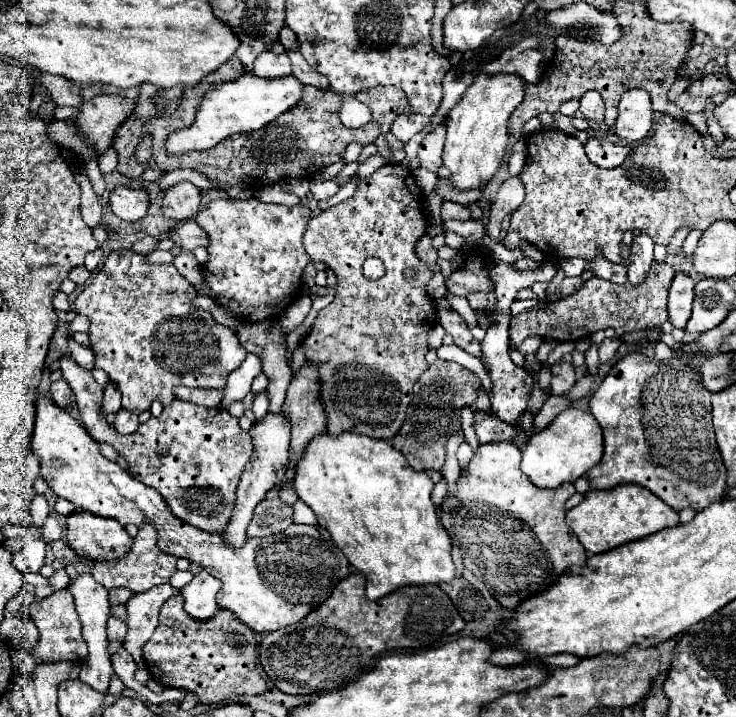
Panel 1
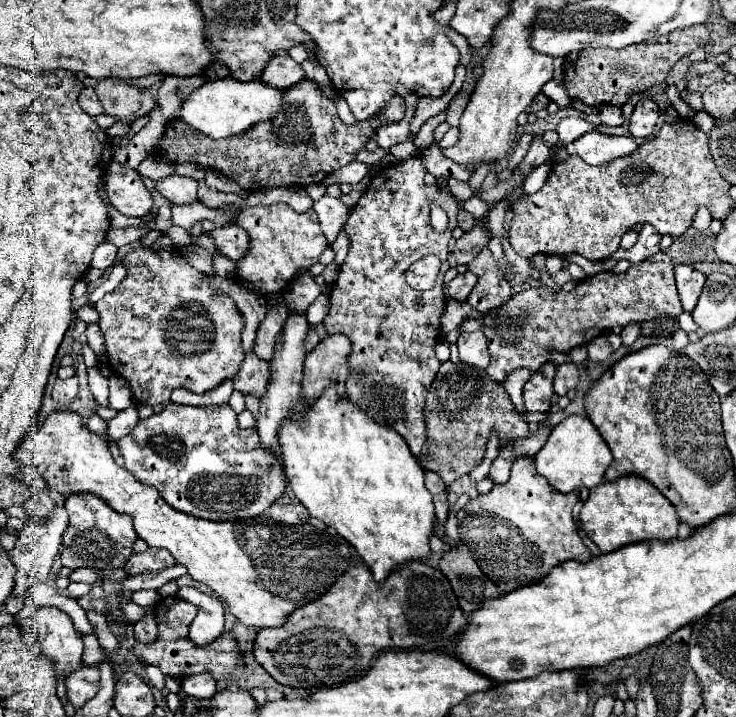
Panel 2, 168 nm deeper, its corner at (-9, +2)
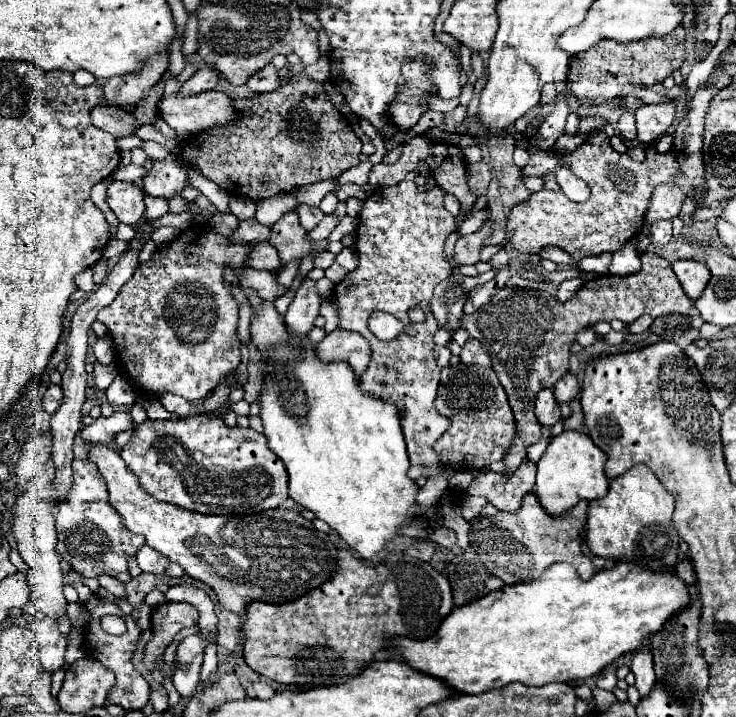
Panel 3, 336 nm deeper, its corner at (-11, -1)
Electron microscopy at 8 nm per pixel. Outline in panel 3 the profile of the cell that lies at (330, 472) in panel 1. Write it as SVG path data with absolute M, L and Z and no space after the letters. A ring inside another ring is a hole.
M263 302L259 312L253 316L251 320L251 326L249 326L249 332L251 332L251 342L255 344L259 356L261 356L261 362L263 362L263 374L261 374L261 380L265 382L265 390L259 398L259 416L261 416L261 422L263 422L263 434L267 438L267 446L283 460L287 472L289 472L289 496L301 504L303 508L311 510L319 520L325 520L333 530L339 532L339 536L355 550L359 552L359 556L363 558L371 558L373 554L377 554L387 540L395 538L399 534L399 528L409 524L409 520L413 518L415 514L415 496L417 496L417 486L415 482L407 476L407 470L409 470L409 456L407 456L407 448L405 448L405 440L403 440L403 430L401 430L401 422L399 422L399 410L395 404L391 402L385 402L381 398L375 398L371 396L369 392L365 394L361 388L359 388L359 380L353 372L353 368L347 364L347 362L319 362L317 354L315 354L315 346L309 338L291 338L287 326L285 326L285 320L283 316L275 310L273 302Z

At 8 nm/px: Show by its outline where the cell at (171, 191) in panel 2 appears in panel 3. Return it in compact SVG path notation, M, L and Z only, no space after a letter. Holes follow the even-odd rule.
M175 156L155 160L151 170L143 176L143 192L157 198L171 198L185 186L187 168Z

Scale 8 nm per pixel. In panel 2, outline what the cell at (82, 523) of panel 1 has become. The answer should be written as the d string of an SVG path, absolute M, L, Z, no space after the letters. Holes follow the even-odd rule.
M69 495L65 501L65 509L69 513L69 527L63 535L63 551L61 551L63 567L113 569L123 567L127 563L127 559L133 553L133 543L137 539L129 515L113 511L109 505L105 505L105 501L93 495Z

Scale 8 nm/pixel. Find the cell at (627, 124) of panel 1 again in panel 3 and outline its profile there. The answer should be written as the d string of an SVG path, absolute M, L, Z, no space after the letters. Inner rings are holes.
M675 102L641 106L635 112L639 142L643 142L643 144L657 142L667 132L667 128L671 126L673 116L675 116Z

